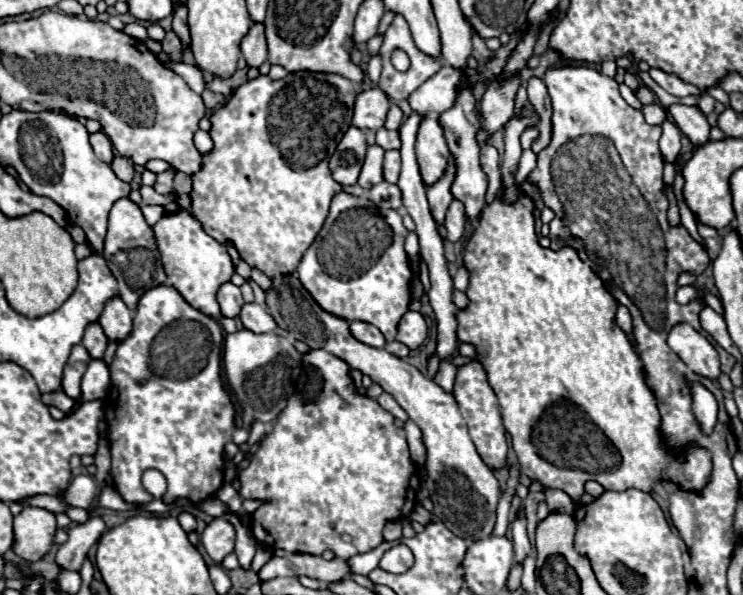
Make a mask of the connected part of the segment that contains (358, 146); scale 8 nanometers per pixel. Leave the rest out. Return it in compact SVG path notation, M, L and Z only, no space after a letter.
M350 126L348 132L342 136L334 156L330 158L332 178L342 186L352 186L358 182L360 168L366 156L366 136L360 128Z

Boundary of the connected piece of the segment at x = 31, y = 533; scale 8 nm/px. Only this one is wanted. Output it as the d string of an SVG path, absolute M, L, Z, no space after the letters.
M24 506L18 516L14 516L14 552L28 562L40 560L52 548L52 536L56 532L56 516L44 508Z

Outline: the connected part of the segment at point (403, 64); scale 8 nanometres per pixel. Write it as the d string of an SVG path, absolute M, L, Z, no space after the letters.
M396 50L396 52L392 52L392 64L394 64L396 70L405 72L410 67L410 60L405 52Z

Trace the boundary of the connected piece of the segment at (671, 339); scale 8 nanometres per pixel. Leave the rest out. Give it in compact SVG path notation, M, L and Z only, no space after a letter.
M678 324L676 328L672 328L668 334L668 346L690 370L710 380L716 380L720 376L720 360L716 348L692 326Z

